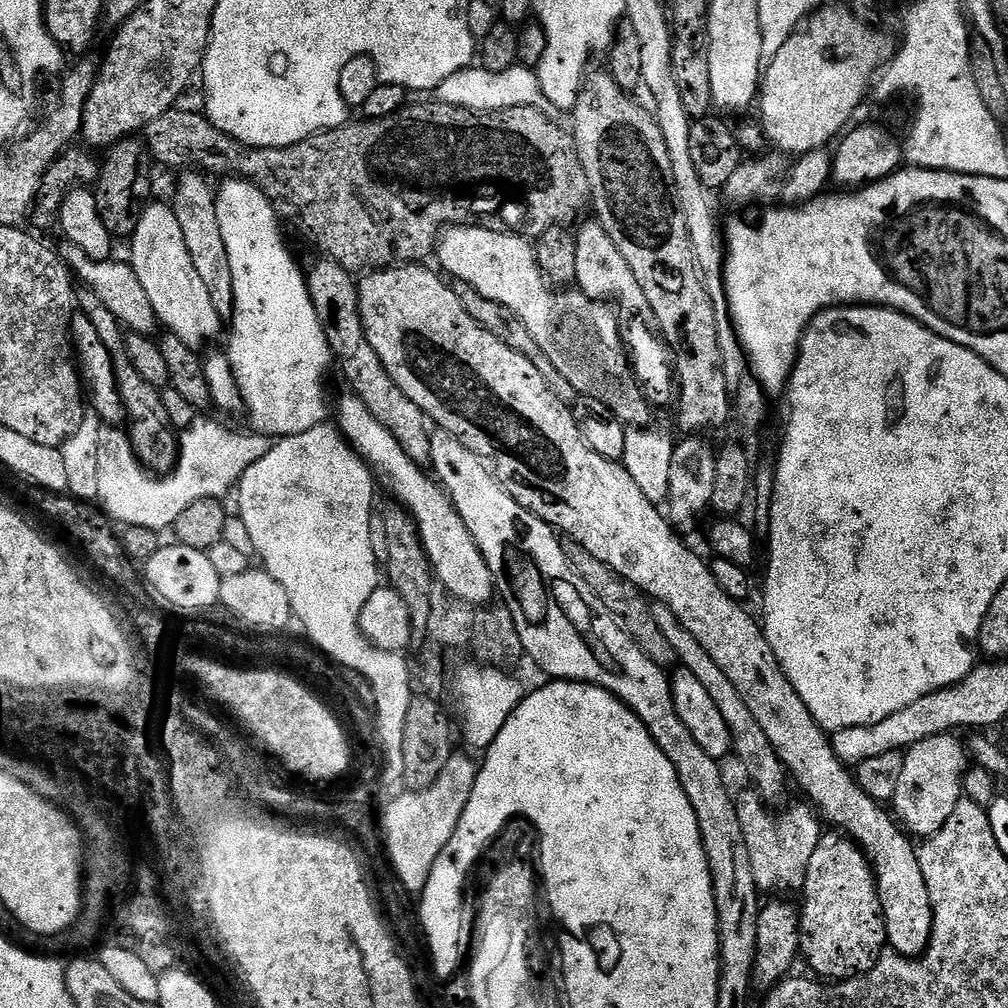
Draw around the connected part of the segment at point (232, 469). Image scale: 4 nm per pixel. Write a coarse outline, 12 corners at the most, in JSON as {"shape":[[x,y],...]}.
{"shape":[[200,416],[173,472],[145,468],[131,437],[101,437],[99,501],[159,532],[223,499],[279,437]]}

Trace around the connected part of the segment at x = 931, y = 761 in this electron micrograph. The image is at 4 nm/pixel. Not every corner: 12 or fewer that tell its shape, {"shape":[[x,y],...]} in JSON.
{"shape":[[956,734],[907,749],[894,805],[913,837],[942,830],[965,795]]}

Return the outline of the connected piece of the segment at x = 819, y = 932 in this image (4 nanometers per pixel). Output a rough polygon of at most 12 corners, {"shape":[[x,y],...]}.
{"shape":[[821,835],[802,956],[839,982],[885,951],[878,881],[853,837]]}

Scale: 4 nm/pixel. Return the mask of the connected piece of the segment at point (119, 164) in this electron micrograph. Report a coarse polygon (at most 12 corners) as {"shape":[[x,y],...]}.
{"shape":[[145,141],[107,149],[94,185],[117,237],[136,231],[152,176]]}

